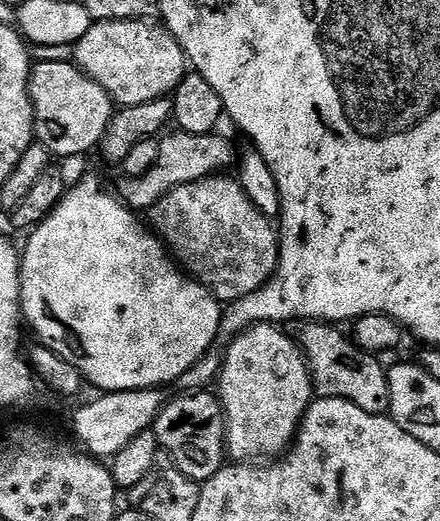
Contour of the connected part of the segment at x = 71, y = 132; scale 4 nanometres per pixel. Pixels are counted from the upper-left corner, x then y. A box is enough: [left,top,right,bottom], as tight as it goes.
[29,60,115,157]

